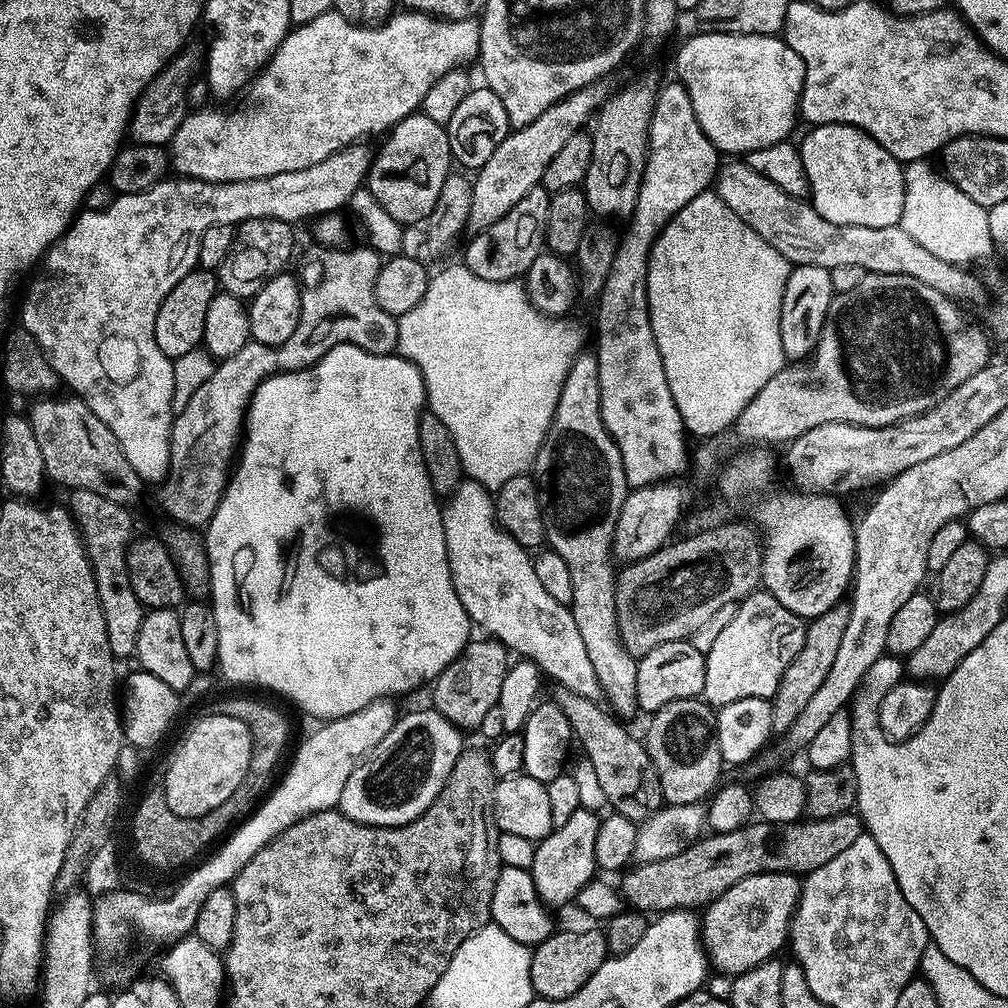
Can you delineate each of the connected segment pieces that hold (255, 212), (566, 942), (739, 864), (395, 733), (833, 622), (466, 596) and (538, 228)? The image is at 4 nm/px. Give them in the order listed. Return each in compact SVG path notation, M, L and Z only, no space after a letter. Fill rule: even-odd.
M359 143L351 148L344 149L338 154L334 154L330 158L326 158L326 162L318 162L318 166L308 166L306 170L288 170L286 174L276 174L270 178L260 178L258 180L215 184L214 182L191 178L175 178L176 180L165 178L154 185L153 188L146 189L145 192L117 195L109 208L81 211L76 219L72 221L71 226L68 227L68 231L60 237L59 242L53 244L48 253L44 255L42 261L44 276L38 277L29 286L28 293L24 296L24 305L20 308L19 323L36 339L38 346L44 352L50 366L54 366L54 370L59 374L61 381L65 385L69 384L72 387L69 389L79 396L81 400L84 400L86 406L90 406L90 410L94 410L94 414L98 414L98 418L102 418L102 422L106 422L106 426L110 426L110 434L114 434L114 438L118 438L118 446L122 446L122 450L126 454L126 462L130 462L130 466L134 466L134 474L138 474L141 481L163 481L168 474L171 462L170 438L174 419L172 411L172 395L174 394L173 361L166 354L162 354L162 350L158 350L158 342L154 338L154 322L158 318L158 310L162 306L162 302L170 294L170 290L174 290L174 286L178 286L178 282L182 282L182 278L186 278L186 274L197 271L200 263L202 234L206 234L206 230L210 230L210 226L222 226L223 224L239 226L245 220L257 220L258 218L274 218L295 225L296 220L310 219L309 221L311 221L313 218L339 213L341 211L339 208L343 204L345 207L351 201L355 192L361 191L365 187L368 174L372 170L373 153L371 151L368 153L364 147L363 143Z
M592 928L585 932L553 931L551 936L532 948L530 982L535 995L542 1000L570 998L570 994L581 988L586 978L590 978L590 974L594 974L609 955L608 937L603 931L595 932Z
M855 811L830 820L804 818L794 824L749 822L738 830L705 835L682 854L674 854L674 858L629 867L619 877L618 891L629 909L645 914L673 912L676 908L698 910L730 890L734 882L742 882L742 878L763 872L807 874L818 870L862 835L864 823Z
M425 706L421 712L408 712L397 719L396 724L378 742L373 752L368 753L356 768L346 778L346 786L342 790L338 808L344 816L359 824L382 826L383 828L397 828L403 824L414 822L438 798L446 778L450 778L450 770L454 770L454 762L458 762L461 752L466 747L461 729L450 723L442 713Z
M844 602L826 610L826 614L807 621L802 650L796 655L794 662L790 662L786 674L782 674L782 682L778 682L778 690L770 697L773 733L788 733L790 726L794 726L798 714L802 714L802 710L805 709L806 702L810 702L810 697L817 692L818 686L822 686L826 674L830 674L830 665L834 663L834 657L838 654L846 631L846 622L850 622L850 610L848 604Z
M465 479L456 491L447 497L442 508L444 514L444 533L446 534L446 550L448 565L452 571L454 590L466 610L469 621L480 628L485 628L489 637L495 638L505 648L516 652L517 657L532 661L561 688L568 688L576 694L582 694L594 701L601 699L598 674L590 662L590 654L586 654L586 642L582 642L582 634L578 634L578 625L572 617L569 605L558 602L542 586L541 579L535 574L533 557L529 549L523 548L511 534L496 521L494 496L489 489L483 488L477 480Z
M537 186L522 198L498 222L488 228L481 228L468 244L464 252L463 267L469 268L478 278L486 278L490 282L515 280L523 277L528 268L546 248L546 233L548 230L548 215L552 196L547 188Z

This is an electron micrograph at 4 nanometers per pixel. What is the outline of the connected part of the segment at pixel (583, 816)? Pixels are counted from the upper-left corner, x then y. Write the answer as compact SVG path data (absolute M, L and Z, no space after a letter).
M580 807L577 812L570 814L567 822L555 825L552 833L536 844L534 866L530 871L534 886L545 905L571 905L582 886L586 886L597 875L594 842L598 838L601 817L594 813L596 812L591 807Z

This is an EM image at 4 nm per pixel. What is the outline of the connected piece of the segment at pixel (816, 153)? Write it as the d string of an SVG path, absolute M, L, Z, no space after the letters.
M834 123L815 125L800 142L810 202L828 222L852 226L898 226L905 209L904 166L860 128Z

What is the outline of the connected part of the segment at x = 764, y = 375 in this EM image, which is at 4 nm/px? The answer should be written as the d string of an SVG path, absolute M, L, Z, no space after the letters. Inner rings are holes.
M709 190L698 194L682 210L678 210L668 225L660 231L660 237L656 239L652 246L652 254L648 257L648 313L652 319L652 329L654 338L658 342L658 350L662 354L662 362L666 370L666 382L670 386L670 394L674 394L674 402L684 419L685 429L693 437L696 436L716 436L723 428L731 429L736 423L736 419L742 414L742 410L786 366L786 359L782 346L782 334L780 333L780 319L782 318L783 292L786 290L787 278L793 270L793 265L788 263L782 253L774 250L770 242L766 242L758 233L730 206L726 206L724 199L715 191Z

